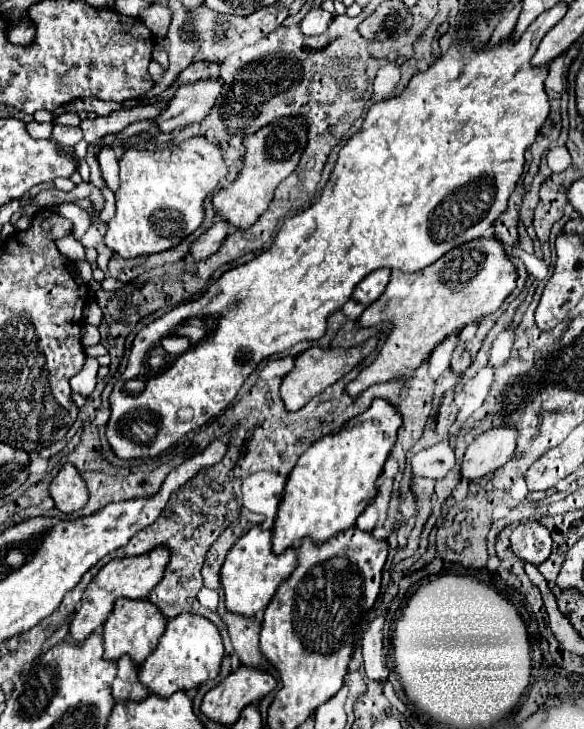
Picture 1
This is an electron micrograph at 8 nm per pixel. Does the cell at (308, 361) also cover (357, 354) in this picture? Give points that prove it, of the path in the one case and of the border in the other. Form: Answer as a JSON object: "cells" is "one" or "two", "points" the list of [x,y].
{"cells":"one","points":[[332,370]]}

